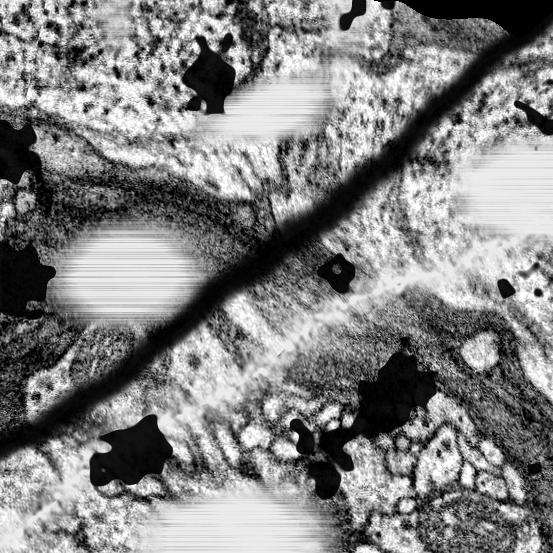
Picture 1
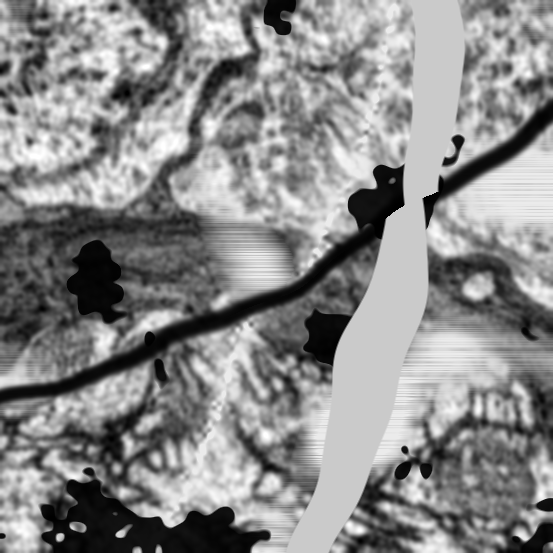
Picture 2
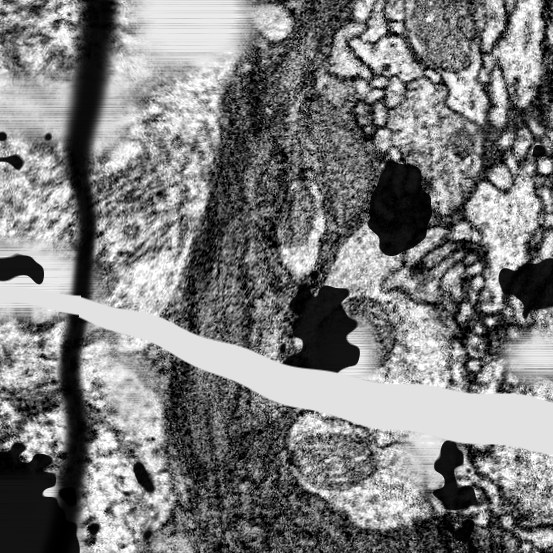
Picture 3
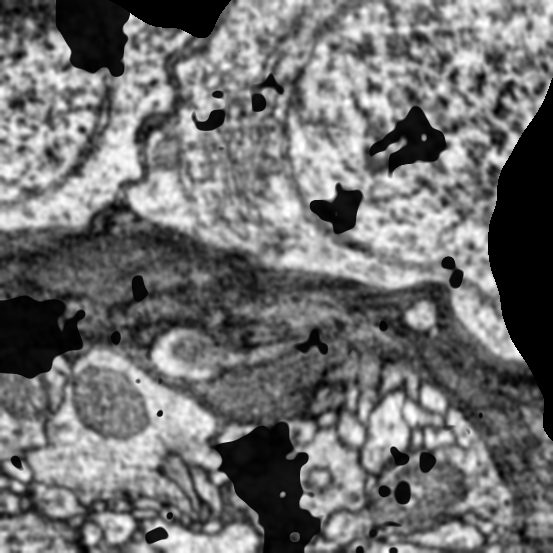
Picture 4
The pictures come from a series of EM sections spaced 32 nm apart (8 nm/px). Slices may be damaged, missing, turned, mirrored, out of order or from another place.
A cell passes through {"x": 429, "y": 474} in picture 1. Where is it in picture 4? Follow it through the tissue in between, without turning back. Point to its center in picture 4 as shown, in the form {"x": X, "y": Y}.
{"x": 387, "y": 439}

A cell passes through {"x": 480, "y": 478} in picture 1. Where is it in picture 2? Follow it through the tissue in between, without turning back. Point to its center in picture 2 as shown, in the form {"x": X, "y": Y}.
{"x": 496, "y": 408}

